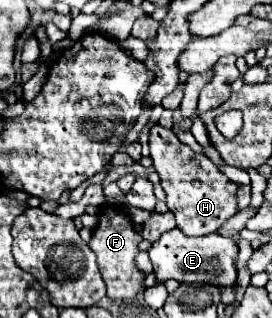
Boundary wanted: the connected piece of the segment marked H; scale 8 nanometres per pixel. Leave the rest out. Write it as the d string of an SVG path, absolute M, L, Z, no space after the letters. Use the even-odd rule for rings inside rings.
M154 125L150 131L150 157L154 161L154 169L160 175L162 189L166 193L168 211L176 217L176 227L188 235L208 235L214 233L230 215L238 211L236 191L238 185L220 173L220 169L202 153L192 151L184 143L178 141L172 129L164 129Z

